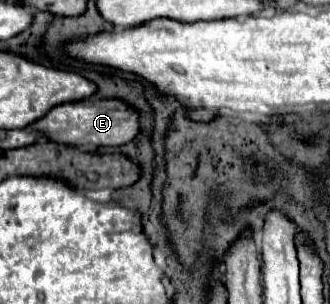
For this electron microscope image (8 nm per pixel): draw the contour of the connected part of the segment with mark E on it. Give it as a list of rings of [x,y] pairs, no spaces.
[[[85,99],[85,101],[73,101],[57,105],[33,123],[33,129],[43,131],[51,141],[57,143],[69,143],[73,147],[99,147],[99,145],[125,145],[133,141],[141,131],[141,113],[133,107],[129,107],[121,99]]]

